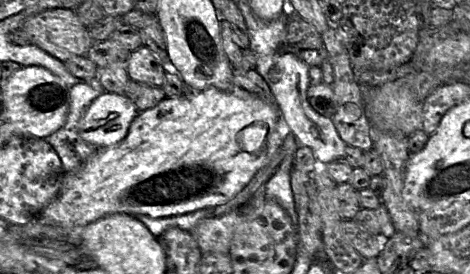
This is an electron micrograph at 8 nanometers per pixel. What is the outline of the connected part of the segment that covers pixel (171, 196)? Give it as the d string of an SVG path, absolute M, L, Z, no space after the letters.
M186 87L186 95L166 97L155 107L139 112L120 143L99 148L76 172L65 173L59 194L38 219L62 227L84 227L116 213L158 218L226 204L271 160L289 133L278 110L255 96L241 98L233 91L193 91Z

